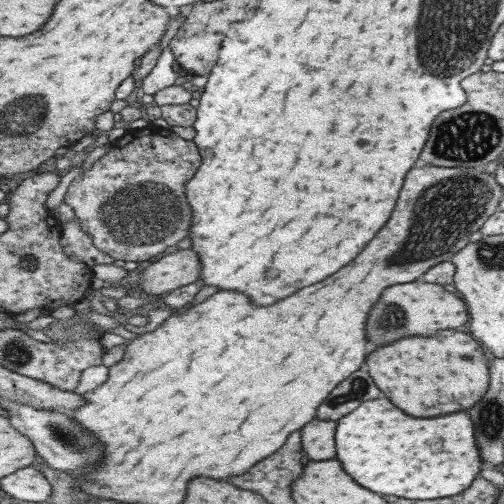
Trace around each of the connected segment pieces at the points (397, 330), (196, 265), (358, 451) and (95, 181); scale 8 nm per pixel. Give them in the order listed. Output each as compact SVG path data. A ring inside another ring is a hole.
M412 281L406 284L392 285L386 288L378 300L378 304L372 308L370 316L368 316L368 338L374 342L374 338L378 338L380 342L392 342L398 338L406 338L406 336L432 336L438 330L446 330L446 328L462 328L468 322L469 313L466 304L458 294L454 294L444 289L444 285L429 282Z
M180 249L148 267L141 276L142 288L149 295L166 296L194 284L202 276L202 260L196 250Z
M388 398L362 402L354 412L346 414L338 420L340 428L336 428L336 444L340 444L340 456L336 456L344 468L348 468L350 476L356 476L364 488L378 494L392 494L398 498L410 500L430 500L459 495L476 480L480 474L482 458L476 448L474 424L466 412L454 412L438 418L412 418L400 412Z
M150 126L127 130L123 137L112 144L108 153L102 153L92 170L74 179L67 188L64 201L76 210L76 218L94 238L94 244L114 260L137 263L152 260L154 256L178 246L192 232L194 212L186 196L186 184L204 164L198 146L195 140L181 138L170 128Z

